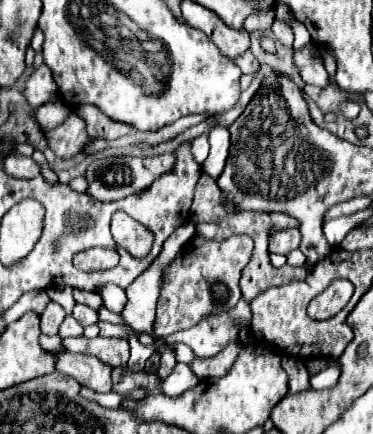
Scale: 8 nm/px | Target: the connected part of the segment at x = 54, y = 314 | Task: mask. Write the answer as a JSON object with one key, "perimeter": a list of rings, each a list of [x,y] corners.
{"perimeter":[[[49,303],[47,309],[41,315],[41,333],[43,335],[57,335],[59,333],[59,325],[63,323],[63,319],[67,317],[65,309],[57,303]]]}

